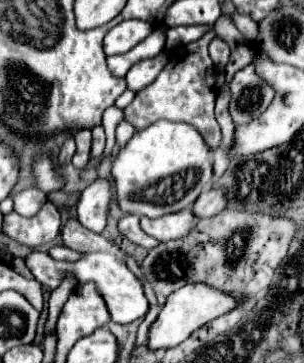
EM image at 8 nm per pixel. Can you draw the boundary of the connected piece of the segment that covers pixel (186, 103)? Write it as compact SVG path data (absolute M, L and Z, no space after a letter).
M209 30L203 38L197 42L191 42L189 46L177 48L169 54L167 66L161 70L157 80L135 94L135 100L123 108L123 120L135 126L135 130L143 130L149 124L157 120L171 120L171 122L187 122L199 130L199 134L207 140L207 146L213 150L219 146L221 130L215 120L213 108L217 98L217 86L215 86L215 64L211 62L207 54L209 42L215 38L215 32Z

